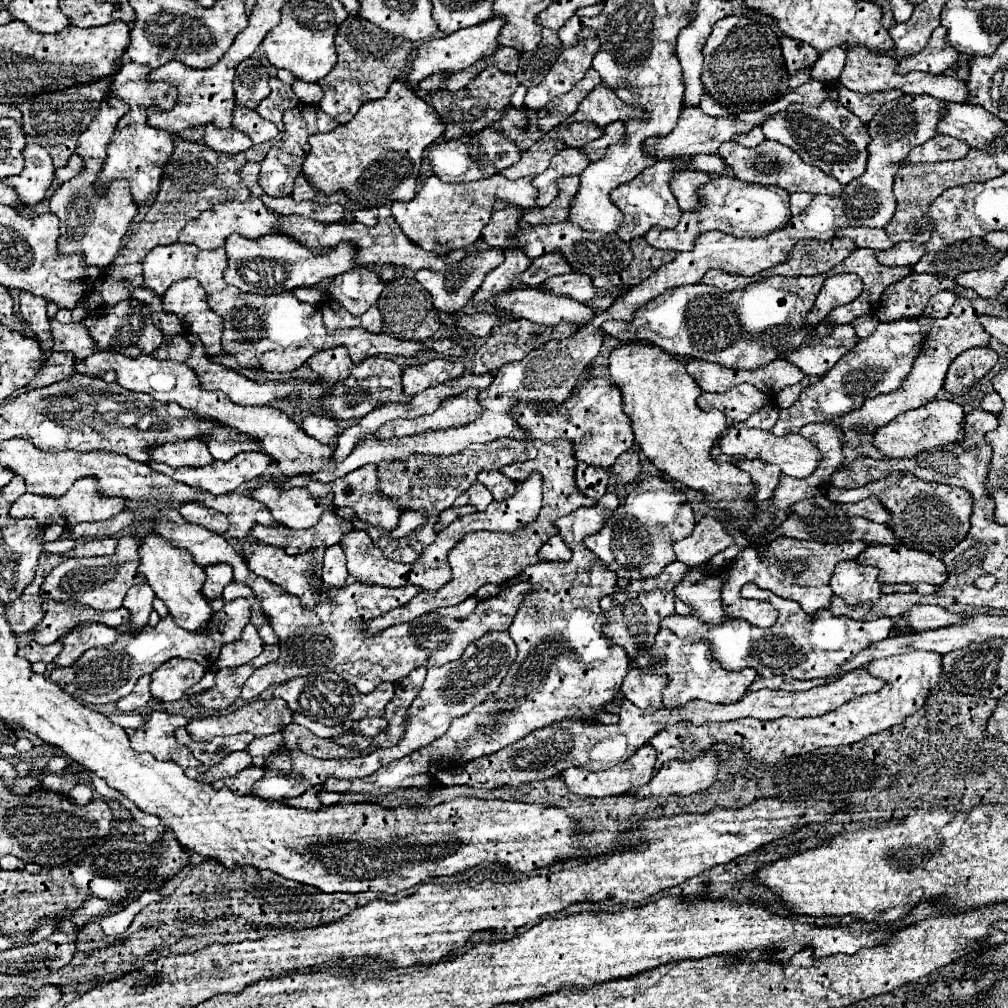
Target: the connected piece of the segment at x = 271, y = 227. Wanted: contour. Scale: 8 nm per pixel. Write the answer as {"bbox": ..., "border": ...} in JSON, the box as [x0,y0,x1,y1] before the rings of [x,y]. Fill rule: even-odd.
{"bbox":[178,198,278,250],"border":[[[248,198],[246,202],[230,202],[230,204],[218,204],[206,212],[202,212],[196,220],[190,220],[190,224],[186,224],[186,228],[180,232],[178,240],[186,242],[186,244],[196,244],[202,250],[210,250],[210,248],[218,248],[222,244],[226,244],[226,236],[238,232],[246,238],[258,240],[262,236],[268,236],[268,232],[278,232],[276,224],[278,224],[278,214],[270,212],[264,208],[264,204],[256,198]]]}

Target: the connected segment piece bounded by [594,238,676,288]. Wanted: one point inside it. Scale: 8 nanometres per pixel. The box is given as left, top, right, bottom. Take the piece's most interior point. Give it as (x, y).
(646, 260)

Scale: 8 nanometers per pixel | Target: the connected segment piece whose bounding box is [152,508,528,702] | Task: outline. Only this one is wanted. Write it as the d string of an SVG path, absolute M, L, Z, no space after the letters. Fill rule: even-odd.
M160 510L152 516L156 520L154 532L164 536L166 540L174 542L180 548L186 548L190 554L194 554L194 562L200 566L208 564L220 564L226 562L234 570L234 582L248 584L254 592L254 596L262 604L262 612L266 614L270 626L278 634L280 642L280 658L258 668L242 686L240 700L248 702L256 698L260 692L264 692L268 686L278 686L284 682L290 682L298 676L308 676L308 674L318 674L332 670L340 674L344 680L350 684L358 686L362 692L374 690L380 682L396 682L402 676L408 676L410 670L418 666L442 666L450 660L458 660L466 646L480 636L484 636L490 630L508 630L516 610L522 602L522 594L528 592L528 584L516 584L510 590L502 590L490 600L478 602L476 610L466 618L466 620L454 620L454 618L442 618L434 612L420 616L412 622L396 624L386 628L384 632L378 632L376 636L368 636L362 632L360 624L368 618L376 618L380 614L386 614L392 608L398 608L400 604L410 602L420 588L416 586L400 586L400 588L386 588L378 584L360 584L354 582L344 588L324 588L316 590L318 604L314 608L302 608L302 602L298 596L290 596L276 584L270 584L266 578L260 578L252 574L246 568L244 558L228 544L226 538L220 534L214 534L202 526L188 524L178 516L178 510Z

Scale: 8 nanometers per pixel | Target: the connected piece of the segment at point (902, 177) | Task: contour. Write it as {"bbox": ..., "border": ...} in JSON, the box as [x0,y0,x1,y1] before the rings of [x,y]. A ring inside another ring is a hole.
{"bbox":[884,150,1002,244],"border":[[[970,150],[964,158],[960,160],[952,160],[952,162],[936,162],[936,164],[910,164],[910,168],[902,168],[902,172],[898,174],[896,182],[894,182],[894,196],[896,196],[896,214],[894,218],[890,220],[890,224],[884,228],[888,238],[896,244],[896,242],[902,242],[902,240],[912,240],[914,234],[906,232],[906,222],[916,222],[916,224],[922,224],[922,212],[924,206],[928,206],[932,200],[936,200],[944,190],[948,188],[954,188],[956,184],[966,184],[966,182],[972,182],[972,180],[978,180],[978,182],[984,182],[984,180],[990,180],[990,178],[996,178],[1000,176],[1002,170],[996,166],[994,158],[990,152],[984,152],[984,150]]]}

